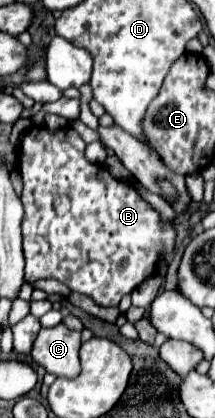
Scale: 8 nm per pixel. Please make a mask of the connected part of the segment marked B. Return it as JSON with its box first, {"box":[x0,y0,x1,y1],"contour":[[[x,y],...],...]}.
{"box":[17,127,175,307],"contour":[[[31,127],[27,129],[23,141],[21,141],[21,149],[19,149],[19,157],[17,157],[17,169],[21,173],[21,179],[23,179],[23,193],[21,193],[21,203],[25,207],[25,215],[23,215],[23,253],[25,253],[25,279],[29,283],[33,283],[35,279],[57,279],[61,283],[65,283],[71,291],[77,291],[77,293],[83,293],[87,297],[91,297],[99,307],[117,307],[121,297],[131,293],[135,287],[139,287],[149,275],[153,275],[157,271],[157,259],[161,253],[165,255],[171,255],[173,251],[173,241],[175,241],[175,231],[173,231],[173,225],[163,225],[157,211],[147,203],[143,201],[143,197],[133,189],[131,183],[125,183],[125,181],[119,181],[115,177],[111,177],[111,173],[107,171],[105,165],[99,165],[99,163],[89,163],[87,157],[85,157],[85,143],[83,139],[71,129],[71,127],[65,127],[65,129],[57,129],[57,131],[47,131],[45,127]]]}

